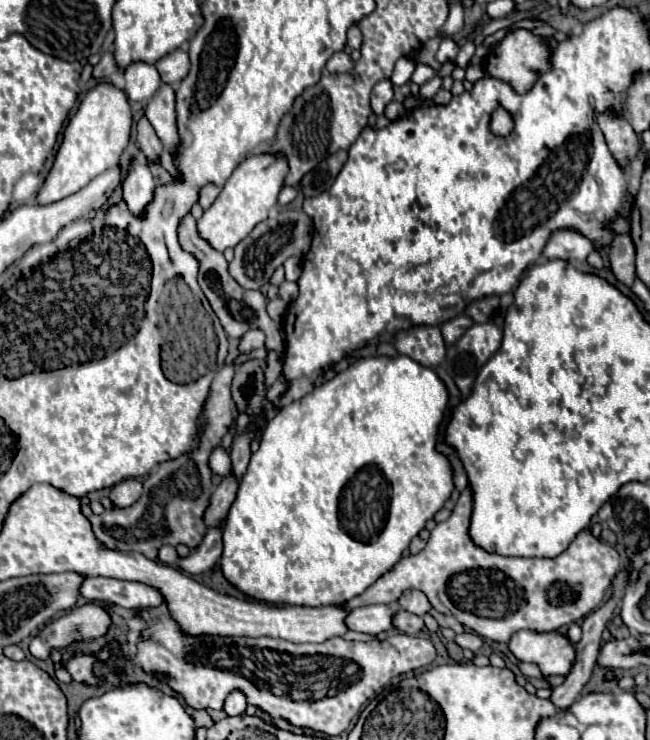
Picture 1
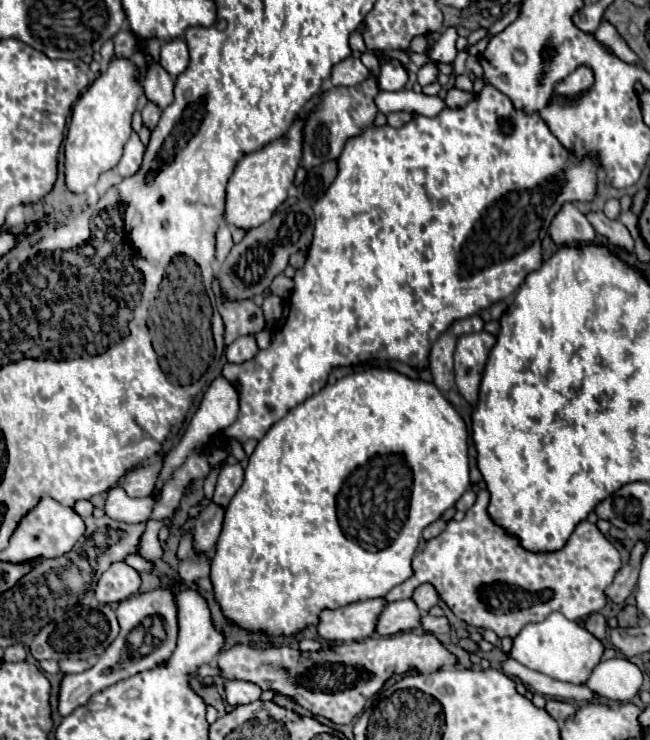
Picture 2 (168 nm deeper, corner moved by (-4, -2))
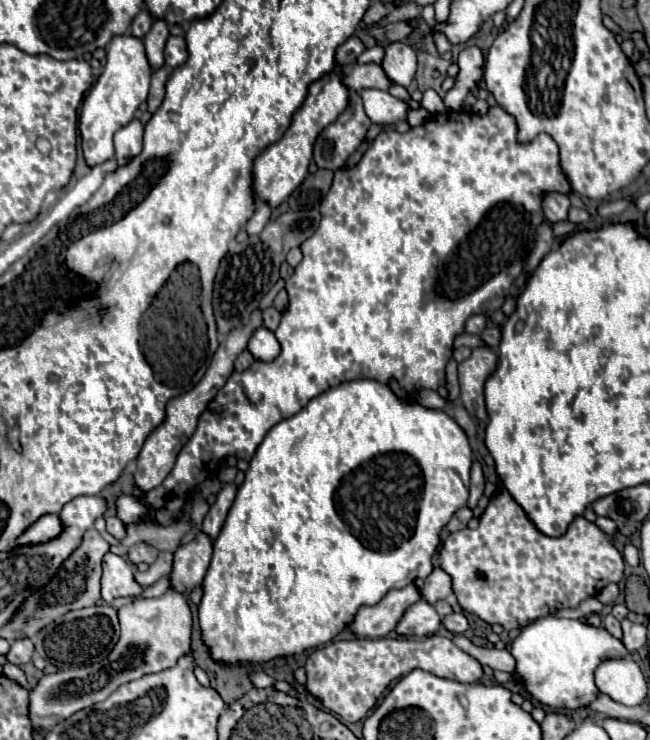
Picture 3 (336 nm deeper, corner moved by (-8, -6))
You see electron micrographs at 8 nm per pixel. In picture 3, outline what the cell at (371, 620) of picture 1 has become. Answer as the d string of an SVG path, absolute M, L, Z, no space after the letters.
M418 600L412 604L400 622L396 624L396 634L400 636L430 636L440 630L440 616L436 614L434 606Z

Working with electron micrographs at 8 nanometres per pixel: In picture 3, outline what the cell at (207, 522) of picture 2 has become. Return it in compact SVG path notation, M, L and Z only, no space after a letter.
M198 532L196 538L174 552L174 568L170 574L170 584L174 590L190 592L194 586L202 584L204 574L212 558L212 538L206 532Z

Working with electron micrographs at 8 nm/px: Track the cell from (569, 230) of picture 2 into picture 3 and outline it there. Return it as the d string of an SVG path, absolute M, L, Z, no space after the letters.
M546 194L544 196L544 216L550 224L566 222L570 210L570 200L564 194Z

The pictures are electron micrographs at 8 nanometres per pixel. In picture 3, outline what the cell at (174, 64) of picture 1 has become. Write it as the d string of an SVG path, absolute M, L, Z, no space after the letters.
M170 36L168 42L166 42L166 50L164 50L164 56L166 56L166 66L170 66L172 70L182 66L188 58L188 52L186 52L186 42L182 36Z

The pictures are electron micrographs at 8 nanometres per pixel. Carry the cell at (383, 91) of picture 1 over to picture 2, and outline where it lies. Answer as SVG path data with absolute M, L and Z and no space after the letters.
M396 58L392 60L384 60L382 62L382 72L380 72L380 90L402 90L408 82L408 70L404 68L404 64Z

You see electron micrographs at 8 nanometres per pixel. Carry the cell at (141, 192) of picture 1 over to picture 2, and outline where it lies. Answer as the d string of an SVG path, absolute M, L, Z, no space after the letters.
M132 132L132 134L130 134L130 140L128 140L126 146L124 146L124 154L122 154L122 158L120 158L118 166L116 166L118 174L122 174L122 176L132 176L132 174L136 174L136 172L140 170L144 150L146 150L146 148L144 148L144 144L140 142L138 134Z

